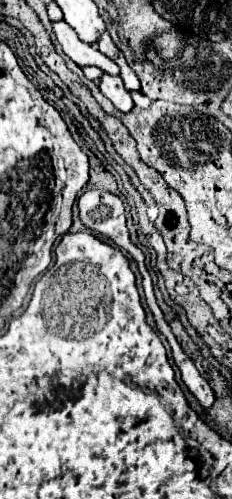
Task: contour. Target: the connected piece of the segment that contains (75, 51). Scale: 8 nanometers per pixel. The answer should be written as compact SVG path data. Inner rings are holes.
M54 22L54 34L56 34L56 40L60 42L64 54L72 62L76 62L80 68L84 68L84 66L98 66L98 68L106 70L106 74L112 74L112 76L120 74L118 66L108 56L98 52L94 46L84 44L76 36L76 32L72 32L72 28L66 22Z

